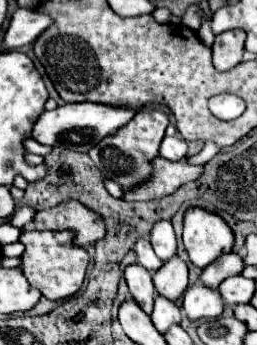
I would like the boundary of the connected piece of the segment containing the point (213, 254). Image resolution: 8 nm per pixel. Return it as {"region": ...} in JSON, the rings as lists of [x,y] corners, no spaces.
{"region":[[[191,207],[185,213],[183,243],[191,263],[205,269],[207,263],[213,263],[223,253],[231,253],[235,237],[221,217],[201,207]]]}

